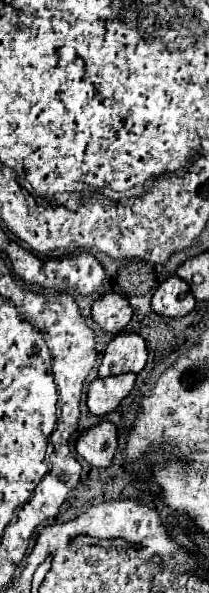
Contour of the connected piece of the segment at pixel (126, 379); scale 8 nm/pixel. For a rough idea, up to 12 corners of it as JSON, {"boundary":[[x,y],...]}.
{"boundary":[[134,373],[104,379],[88,387],[88,409],[110,413],[130,393]]}

